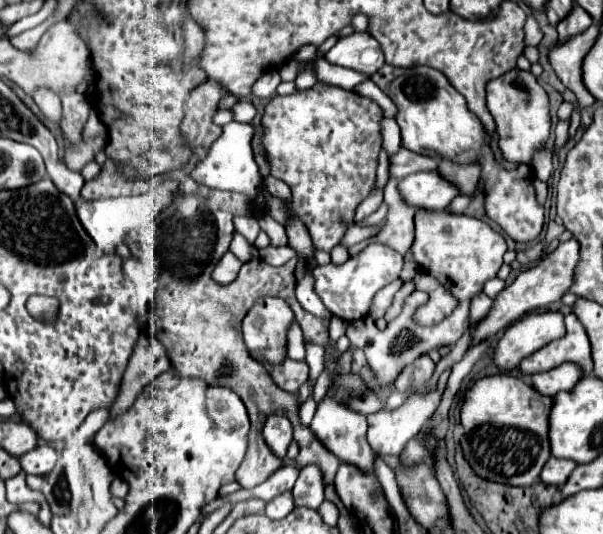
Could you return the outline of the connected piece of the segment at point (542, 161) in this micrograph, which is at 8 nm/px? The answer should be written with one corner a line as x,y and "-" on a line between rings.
544,148
535,151
533,161
531,161
531,167
533,167
537,179
541,179
541,181
547,181
547,179
549,179
551,169
553,169
551,157
553,157
553,151
551,151
551,149

